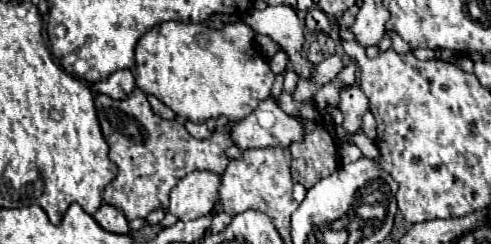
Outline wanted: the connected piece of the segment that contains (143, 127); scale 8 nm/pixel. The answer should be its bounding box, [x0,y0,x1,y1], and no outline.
[96,88,232,220]

